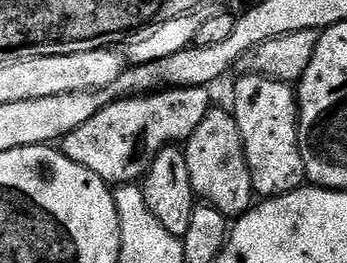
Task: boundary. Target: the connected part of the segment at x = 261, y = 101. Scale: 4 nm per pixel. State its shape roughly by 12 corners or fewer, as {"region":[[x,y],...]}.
{"region":[[244,74],[230,111],[252,191],[305,183],[293,85]]}

